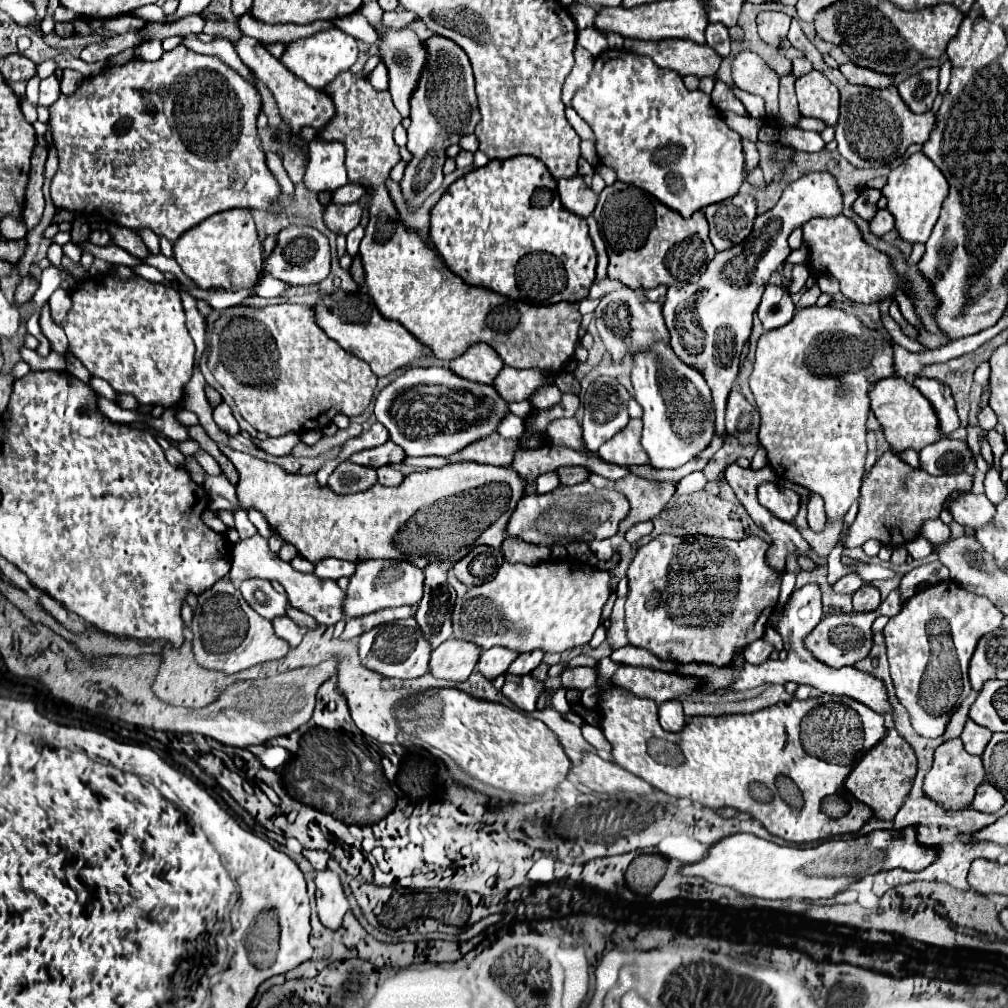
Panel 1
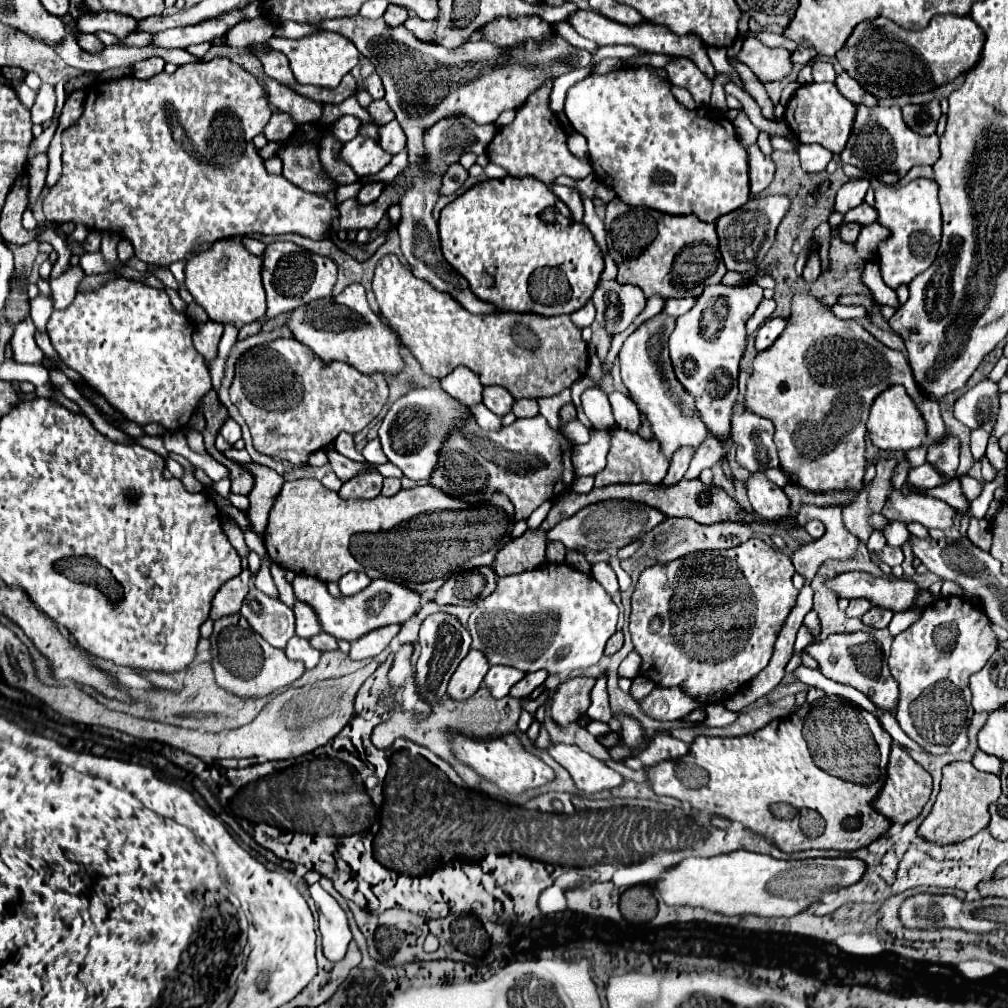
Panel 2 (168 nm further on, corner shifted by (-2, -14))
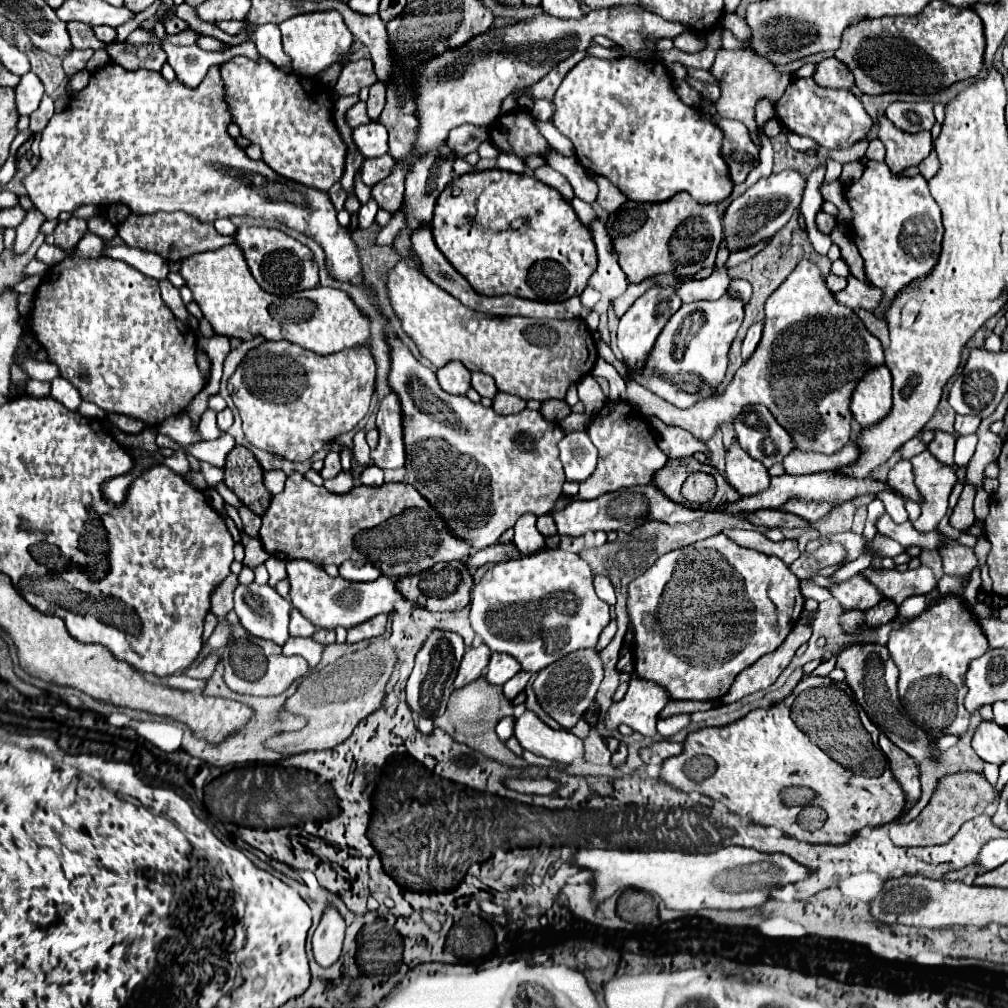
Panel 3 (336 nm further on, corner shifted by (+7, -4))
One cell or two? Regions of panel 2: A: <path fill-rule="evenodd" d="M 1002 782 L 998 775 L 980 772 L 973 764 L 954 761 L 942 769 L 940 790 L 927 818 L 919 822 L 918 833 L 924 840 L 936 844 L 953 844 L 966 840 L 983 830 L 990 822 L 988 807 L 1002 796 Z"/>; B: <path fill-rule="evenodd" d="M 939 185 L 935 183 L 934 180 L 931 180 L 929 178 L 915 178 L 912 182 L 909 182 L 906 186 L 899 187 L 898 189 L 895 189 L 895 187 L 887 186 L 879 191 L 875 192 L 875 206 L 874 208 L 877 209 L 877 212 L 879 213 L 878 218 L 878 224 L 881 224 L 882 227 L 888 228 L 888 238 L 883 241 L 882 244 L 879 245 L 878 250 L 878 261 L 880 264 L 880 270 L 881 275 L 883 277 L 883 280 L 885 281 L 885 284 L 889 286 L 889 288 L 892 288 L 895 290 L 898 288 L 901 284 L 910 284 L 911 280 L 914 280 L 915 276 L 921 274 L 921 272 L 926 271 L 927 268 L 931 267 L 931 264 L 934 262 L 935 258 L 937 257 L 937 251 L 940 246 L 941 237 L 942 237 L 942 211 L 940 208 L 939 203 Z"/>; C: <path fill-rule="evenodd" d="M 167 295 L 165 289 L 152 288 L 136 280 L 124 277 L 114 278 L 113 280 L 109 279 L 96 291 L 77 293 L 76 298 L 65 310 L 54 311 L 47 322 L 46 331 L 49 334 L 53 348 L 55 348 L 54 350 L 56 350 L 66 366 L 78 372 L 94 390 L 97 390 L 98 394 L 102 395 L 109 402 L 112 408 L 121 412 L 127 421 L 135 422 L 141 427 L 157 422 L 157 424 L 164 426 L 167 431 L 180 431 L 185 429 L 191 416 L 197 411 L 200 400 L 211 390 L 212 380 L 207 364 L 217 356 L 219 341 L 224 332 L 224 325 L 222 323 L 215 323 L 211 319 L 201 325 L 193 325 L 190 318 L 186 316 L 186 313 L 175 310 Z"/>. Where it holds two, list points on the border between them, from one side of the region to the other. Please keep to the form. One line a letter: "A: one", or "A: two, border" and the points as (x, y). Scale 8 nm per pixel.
A: one
B: one
C: two, border (195, 326), (191, 334), (192, 343), (206, 364)

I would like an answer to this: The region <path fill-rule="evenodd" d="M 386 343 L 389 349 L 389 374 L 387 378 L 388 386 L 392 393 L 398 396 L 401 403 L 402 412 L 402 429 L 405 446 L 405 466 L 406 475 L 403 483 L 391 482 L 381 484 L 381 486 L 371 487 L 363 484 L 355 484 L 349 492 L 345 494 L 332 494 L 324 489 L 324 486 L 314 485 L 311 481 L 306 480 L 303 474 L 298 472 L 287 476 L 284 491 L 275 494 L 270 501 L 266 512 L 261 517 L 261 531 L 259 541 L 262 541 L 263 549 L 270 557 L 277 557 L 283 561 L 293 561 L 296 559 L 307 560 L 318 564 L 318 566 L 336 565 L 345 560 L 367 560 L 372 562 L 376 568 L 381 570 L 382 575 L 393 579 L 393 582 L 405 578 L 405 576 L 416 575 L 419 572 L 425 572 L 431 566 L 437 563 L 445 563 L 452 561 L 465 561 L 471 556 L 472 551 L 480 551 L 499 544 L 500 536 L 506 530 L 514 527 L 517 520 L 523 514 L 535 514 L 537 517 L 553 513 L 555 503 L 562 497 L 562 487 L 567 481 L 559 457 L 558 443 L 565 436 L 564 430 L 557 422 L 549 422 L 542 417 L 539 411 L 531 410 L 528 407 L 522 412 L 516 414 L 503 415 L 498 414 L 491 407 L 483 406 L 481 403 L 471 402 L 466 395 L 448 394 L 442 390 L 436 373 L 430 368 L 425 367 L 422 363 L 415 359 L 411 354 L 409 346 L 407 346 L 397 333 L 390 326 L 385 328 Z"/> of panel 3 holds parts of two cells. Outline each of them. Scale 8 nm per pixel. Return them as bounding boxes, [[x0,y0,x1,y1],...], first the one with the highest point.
[[385,326,567,551],[259,472,472,583]]

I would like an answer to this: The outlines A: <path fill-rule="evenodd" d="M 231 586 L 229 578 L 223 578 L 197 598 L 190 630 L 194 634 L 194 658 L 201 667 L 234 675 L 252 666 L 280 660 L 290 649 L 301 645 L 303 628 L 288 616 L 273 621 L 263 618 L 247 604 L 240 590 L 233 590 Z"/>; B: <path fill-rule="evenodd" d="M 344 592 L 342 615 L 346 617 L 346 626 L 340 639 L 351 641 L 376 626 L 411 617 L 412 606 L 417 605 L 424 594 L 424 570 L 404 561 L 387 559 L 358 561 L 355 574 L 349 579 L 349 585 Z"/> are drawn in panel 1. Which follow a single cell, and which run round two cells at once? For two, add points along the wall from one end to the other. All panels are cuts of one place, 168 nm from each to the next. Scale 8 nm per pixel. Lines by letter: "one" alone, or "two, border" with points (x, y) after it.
A: two, border (272, 621), (274, 633), (292, 647)
B: two, border (411, 606), (385, 607), (363, 616), (346, 619)

